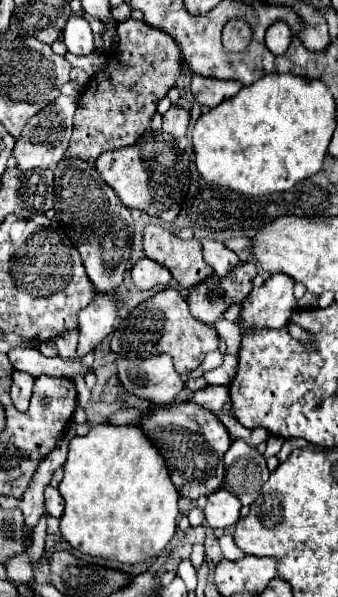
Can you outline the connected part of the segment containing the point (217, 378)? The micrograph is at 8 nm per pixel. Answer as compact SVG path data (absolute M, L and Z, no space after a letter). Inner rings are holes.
M238 354L226 355L223 365L203 375L210 385L228 385L238 370Z

